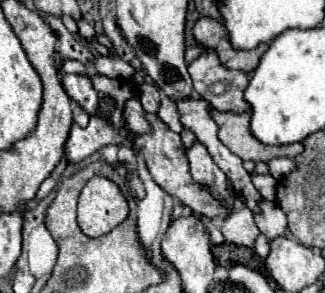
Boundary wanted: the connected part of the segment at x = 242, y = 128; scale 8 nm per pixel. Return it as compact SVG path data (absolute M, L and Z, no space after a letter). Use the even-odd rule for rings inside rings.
M210 111L212 119L218 125L218 139L242 161L272 161L276 157L290 157L294 159L296 155L302 153L302 143L292 143L284 147L272 147L264 145L258 139L252 137L250 133L250 113L222 113L222 111Z

